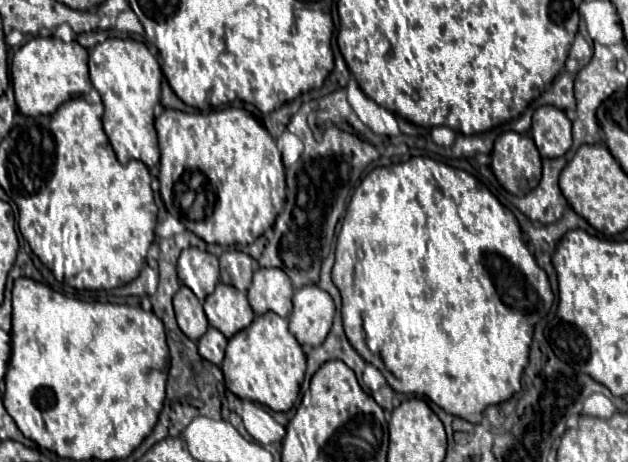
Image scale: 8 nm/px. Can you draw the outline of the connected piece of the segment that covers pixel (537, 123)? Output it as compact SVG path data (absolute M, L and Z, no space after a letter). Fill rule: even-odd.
M540 106L534 112L530 134L542 158L564 156L572 146L572 122L556 106Z

